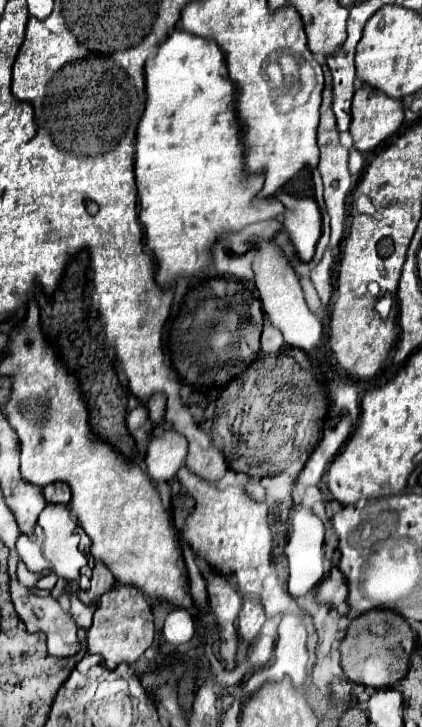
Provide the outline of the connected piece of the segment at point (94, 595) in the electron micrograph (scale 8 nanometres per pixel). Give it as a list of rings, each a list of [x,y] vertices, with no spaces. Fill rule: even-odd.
[[[97,561],[95,567],[93,567],[93,577],[91,577],[91,589],[81,593],[81,601],[83,603],[95,603],[99,601],[99,597],[109,591],[111,587],[115,587],[115,577],[111,577],[111,571],[101,563]]]

